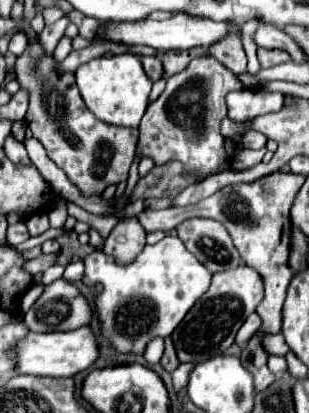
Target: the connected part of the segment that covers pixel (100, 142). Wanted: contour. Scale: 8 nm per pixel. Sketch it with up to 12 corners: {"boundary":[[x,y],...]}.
{"boundary":[[28,47],[26,125],[84,197],[128,179],[138,129],[98,121]]}

